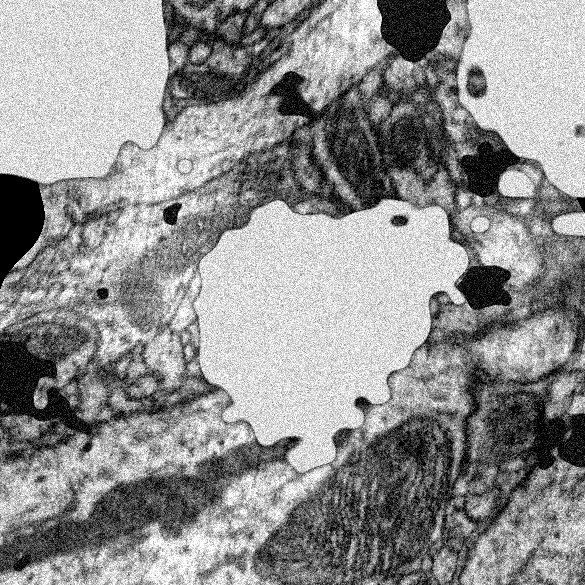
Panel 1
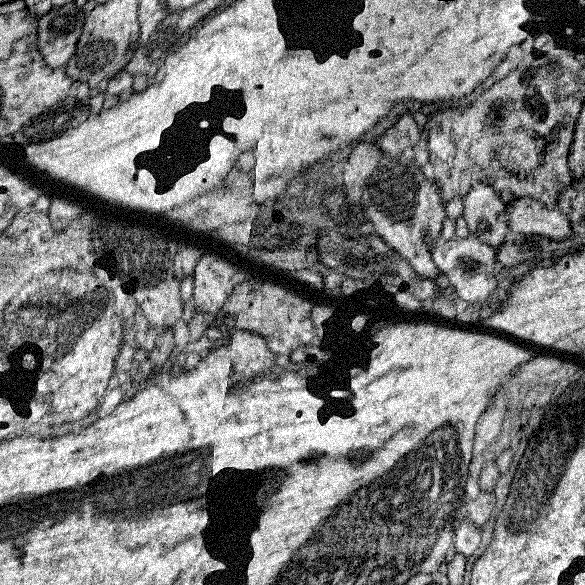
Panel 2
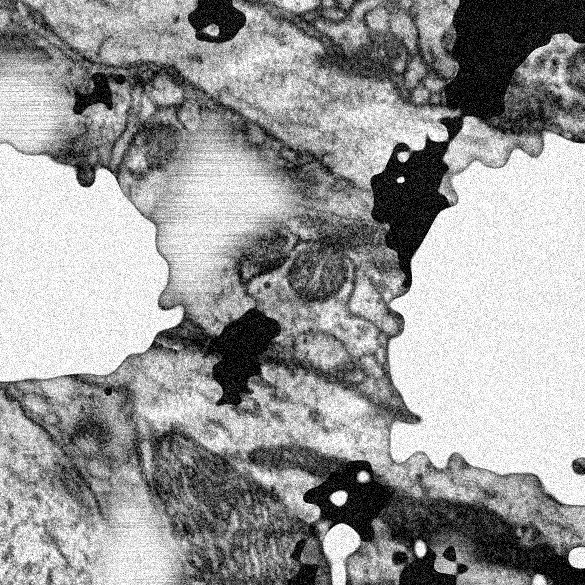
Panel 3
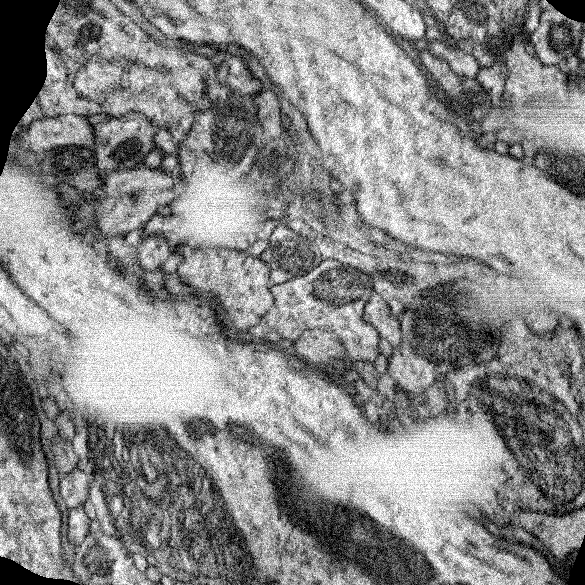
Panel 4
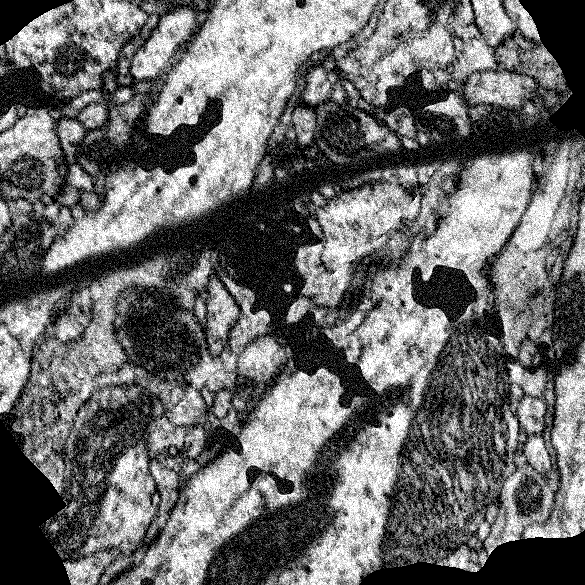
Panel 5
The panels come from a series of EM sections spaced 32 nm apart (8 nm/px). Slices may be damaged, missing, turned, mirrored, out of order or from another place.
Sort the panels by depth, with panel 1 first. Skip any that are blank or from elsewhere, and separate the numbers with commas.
1, 3, 5, 4, 2

